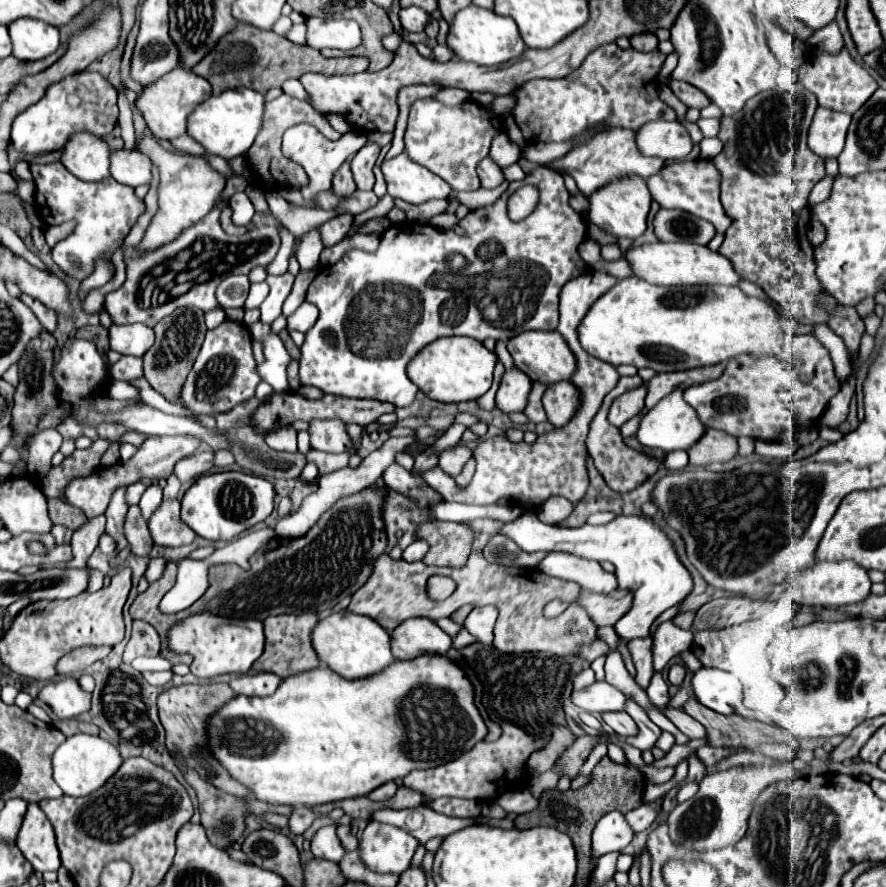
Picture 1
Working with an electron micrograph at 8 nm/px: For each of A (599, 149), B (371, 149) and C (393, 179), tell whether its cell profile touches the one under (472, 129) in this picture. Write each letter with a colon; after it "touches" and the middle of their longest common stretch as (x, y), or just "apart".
A: apart
B: apart
C: touches (427, 169)

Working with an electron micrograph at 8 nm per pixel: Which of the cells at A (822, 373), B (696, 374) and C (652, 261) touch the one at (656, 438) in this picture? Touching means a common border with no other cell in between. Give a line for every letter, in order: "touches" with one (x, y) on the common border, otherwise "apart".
A: touches (694, 411)
B: touches (666, 396)
C: apart

